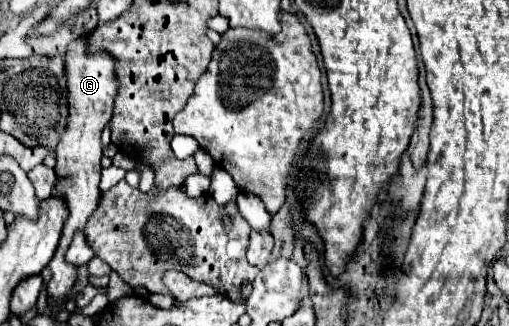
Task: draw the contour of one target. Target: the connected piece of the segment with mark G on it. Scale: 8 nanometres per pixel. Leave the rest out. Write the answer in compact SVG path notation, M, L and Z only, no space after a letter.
M86 37L70 43L66 49L66 55L64 55L64 73L66 73L66 89L68 89L68 119L66 119L66 131L62 133L60 143L56 147L56 167L54 169L58 171L58 175L62 179L56 185L54 195L60 195L66 199L68 219L64 223L56 255L50 261L52 279L48 283L48 297L54 307L64 305L62 299L76 281L78 267L64 261L68 245L70 245L74 233L78 229L84 229L84 223L88 221L92 211L96 211L98 201L100 201L100 191L98 191L100 171L102 171L102 167L98 165L100 157L102 157L100 133L112 117L114 99L116 99L116 91L118 91L114 61L116 59L108 51L92 53L86 47Z

